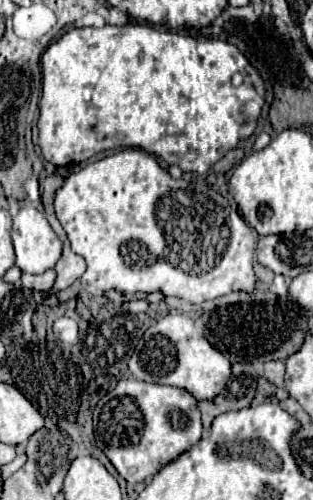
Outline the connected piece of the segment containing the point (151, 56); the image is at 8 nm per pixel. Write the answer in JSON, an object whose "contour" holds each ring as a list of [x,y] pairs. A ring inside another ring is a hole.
{"contour":[[[127,23],[125,27],[115,27],[115,25],[105,25],[101,29],[95,27],[81,27],[65,33],[59,37],[55,43],[51,43],[43,57],[41,57],[41,69],[43,69],[43,97],[39,103],[41,115],[39,115],[39,147],[43,157],[57,165],[77,165],[87,161],[99,151],[105,149],[121,149],[121,147],[139,147],[155,157],[161,157],[169,165],[177,165],[181,171],[191,171],[191,173],[207,173],[229,149],[237,147],[241,139],[247,139],[253,135],[257,127],[257,119],[261,115],[261,109],[265,103],[264,82],[257,69],[249,63],[249,59],[233,45],[225,43],[219,39],[195,39],[189,37],[187,33],[173,33],[173,31],[159,31],[153,29],[151,25],[139,25],[139,23]],[[239,75],[239,83],[233,83],[233,77]]]}

